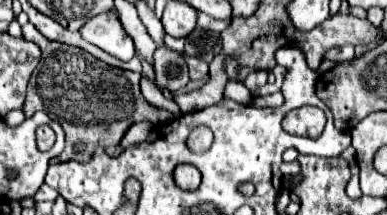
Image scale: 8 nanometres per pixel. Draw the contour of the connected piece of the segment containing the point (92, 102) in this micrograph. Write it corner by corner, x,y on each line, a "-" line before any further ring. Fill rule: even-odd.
30,22
26,26
22,26
24,38
28,38
28,30
34,30
32,42
36,42
36,46
42,50
42,60
36,66
36,70
28,82
28,96
26,96
26,104
22,110
30,116
38,110
50,112
54,108
56,110
54,118
56,120
62,118
62,128
66,132
66,148
52,162
68,162
70,158
76,158
76,162
82,162
82,164
90,162
90,158
94,156
94,152
98,148
106,150
110,146
118,146
124,132
132,124
142,122
142,120
148,120
152,124
164,124
174,118
168,110
152,106
142,96
140,74
112,68
112,66
96,60
94,56
86,54
84,50
78,50
76,46
52,42
48,38
44,38
42,34
38,34
38,30
34,26
30,26
-
76,142
86,142
86,154
74,152

